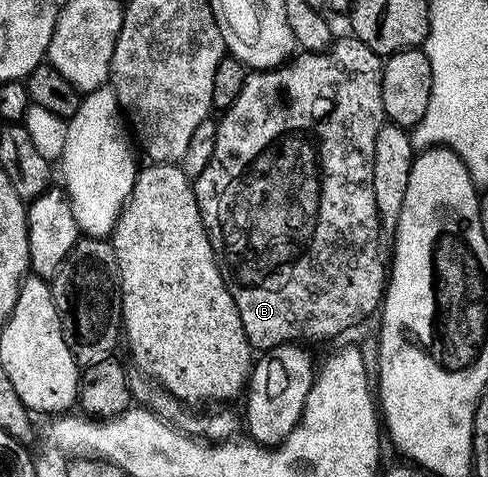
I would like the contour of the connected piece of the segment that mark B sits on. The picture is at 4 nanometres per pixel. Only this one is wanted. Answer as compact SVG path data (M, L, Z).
M336 38L326 51L303 51L281 67L270 71L252 70L237 101L222 112L216 129L216 144L209 163L200 176L193 180L201 221L207 230L215 260L221 277L241 313L241 329L256 352L266 353L275 347L294 344L301 339L331 339L342 331L358 328L364 319L374 316L380 310L385 290L385 263L379 260L379 214L377 197L373 197L373 141L383 127L383 59L369 45L359 39Z

